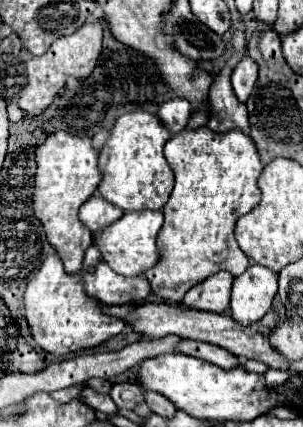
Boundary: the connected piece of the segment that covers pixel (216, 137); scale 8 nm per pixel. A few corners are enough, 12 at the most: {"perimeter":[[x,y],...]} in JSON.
{"perimeter":[[239,130],[165,144],[153,294],[183,302],[249,258],[233,230],[261,202],[263,170]]}

